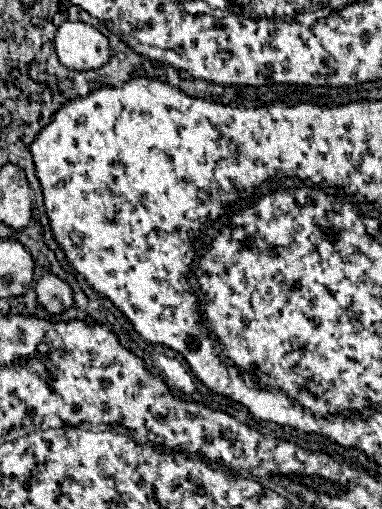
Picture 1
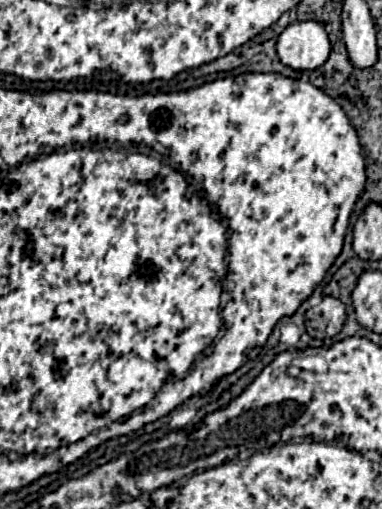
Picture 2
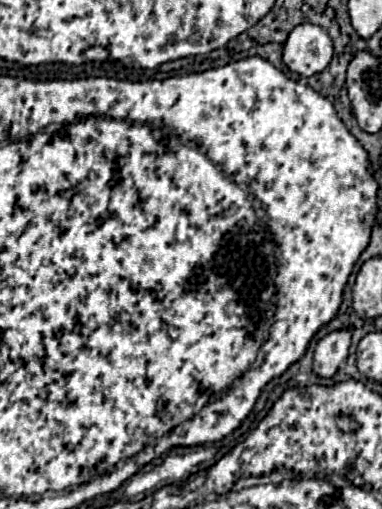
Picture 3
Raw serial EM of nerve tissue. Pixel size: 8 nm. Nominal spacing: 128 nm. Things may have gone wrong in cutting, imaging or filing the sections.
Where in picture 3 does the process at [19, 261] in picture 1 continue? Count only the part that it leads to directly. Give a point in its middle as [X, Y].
[380, 355]

